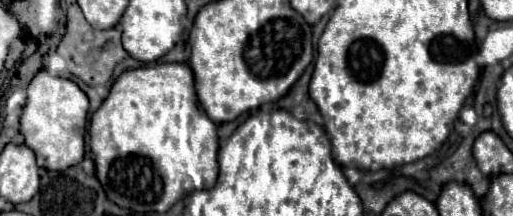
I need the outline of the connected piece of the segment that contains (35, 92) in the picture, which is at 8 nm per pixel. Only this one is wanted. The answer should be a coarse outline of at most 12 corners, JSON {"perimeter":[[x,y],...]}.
{"perimeter":[[41,70],[21,134],[45,170],[83,160],[89,98]]}

